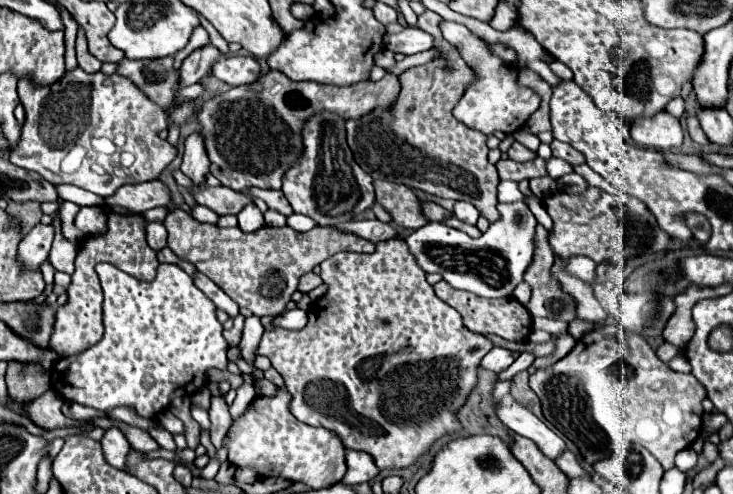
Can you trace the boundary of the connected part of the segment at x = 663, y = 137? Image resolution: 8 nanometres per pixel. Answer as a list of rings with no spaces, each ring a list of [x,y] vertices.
[[[666,111],[654,115],[652,119],[642,119],[632,125],[632,141],[646,149],[674,151],[682,145],[680,121]]]

